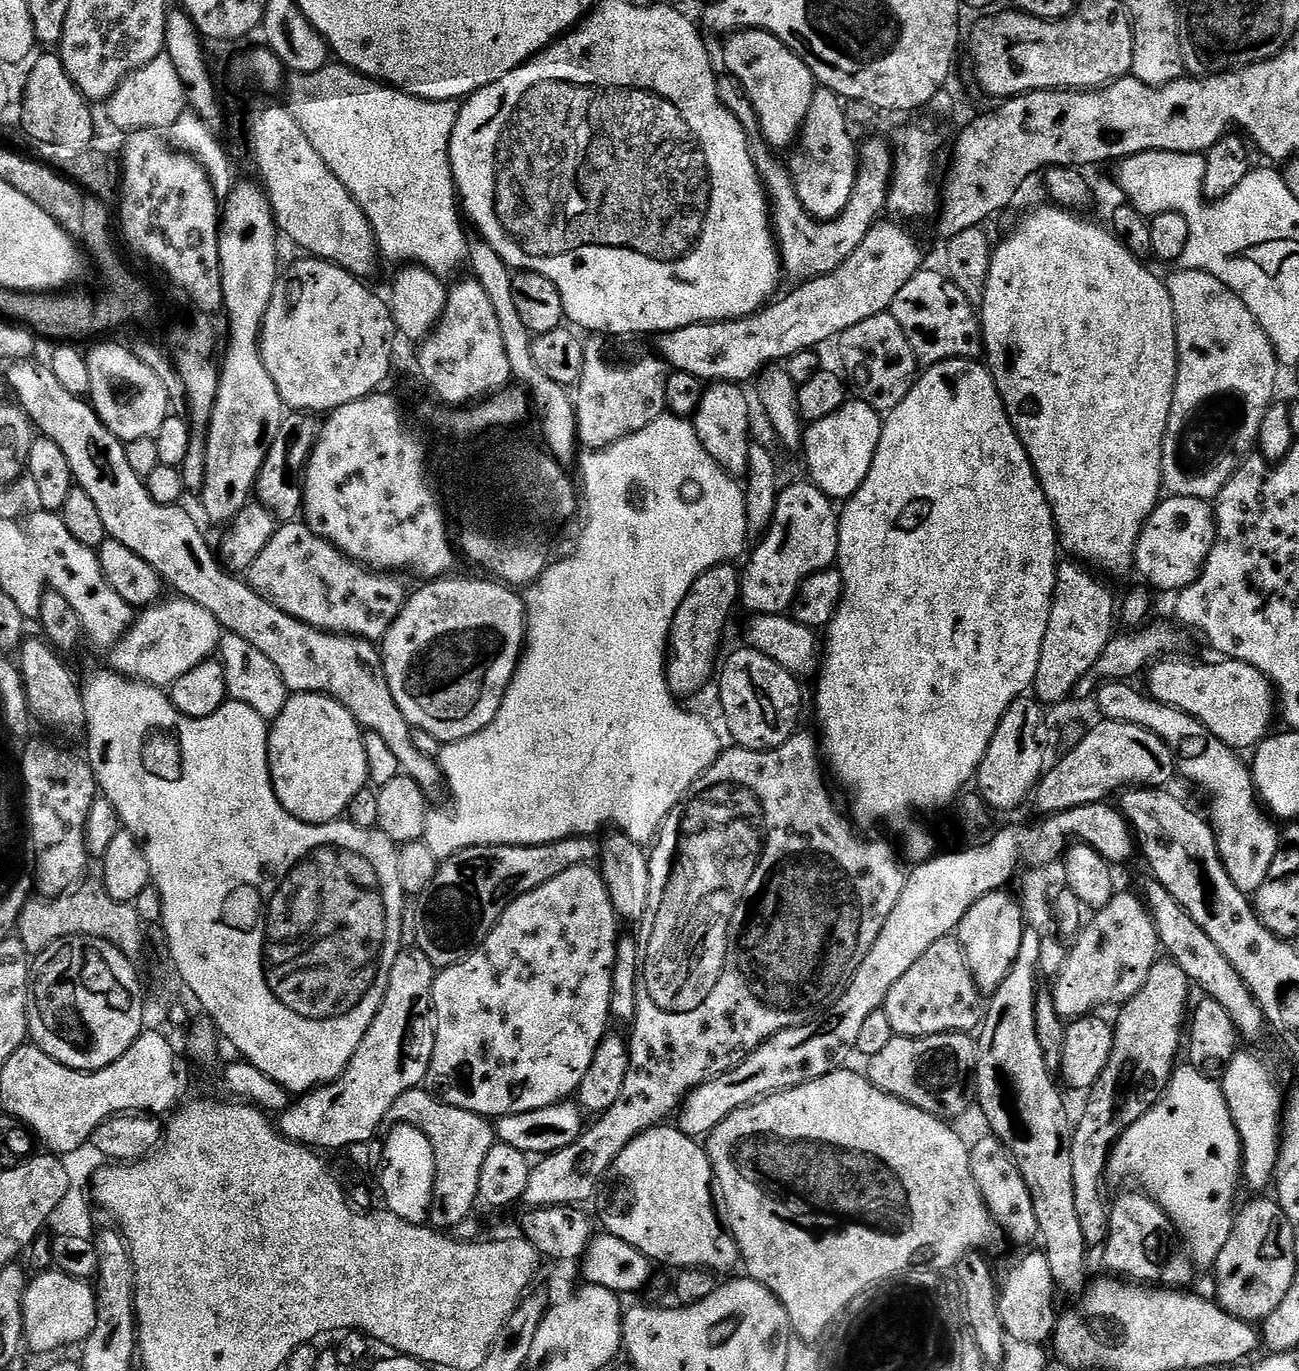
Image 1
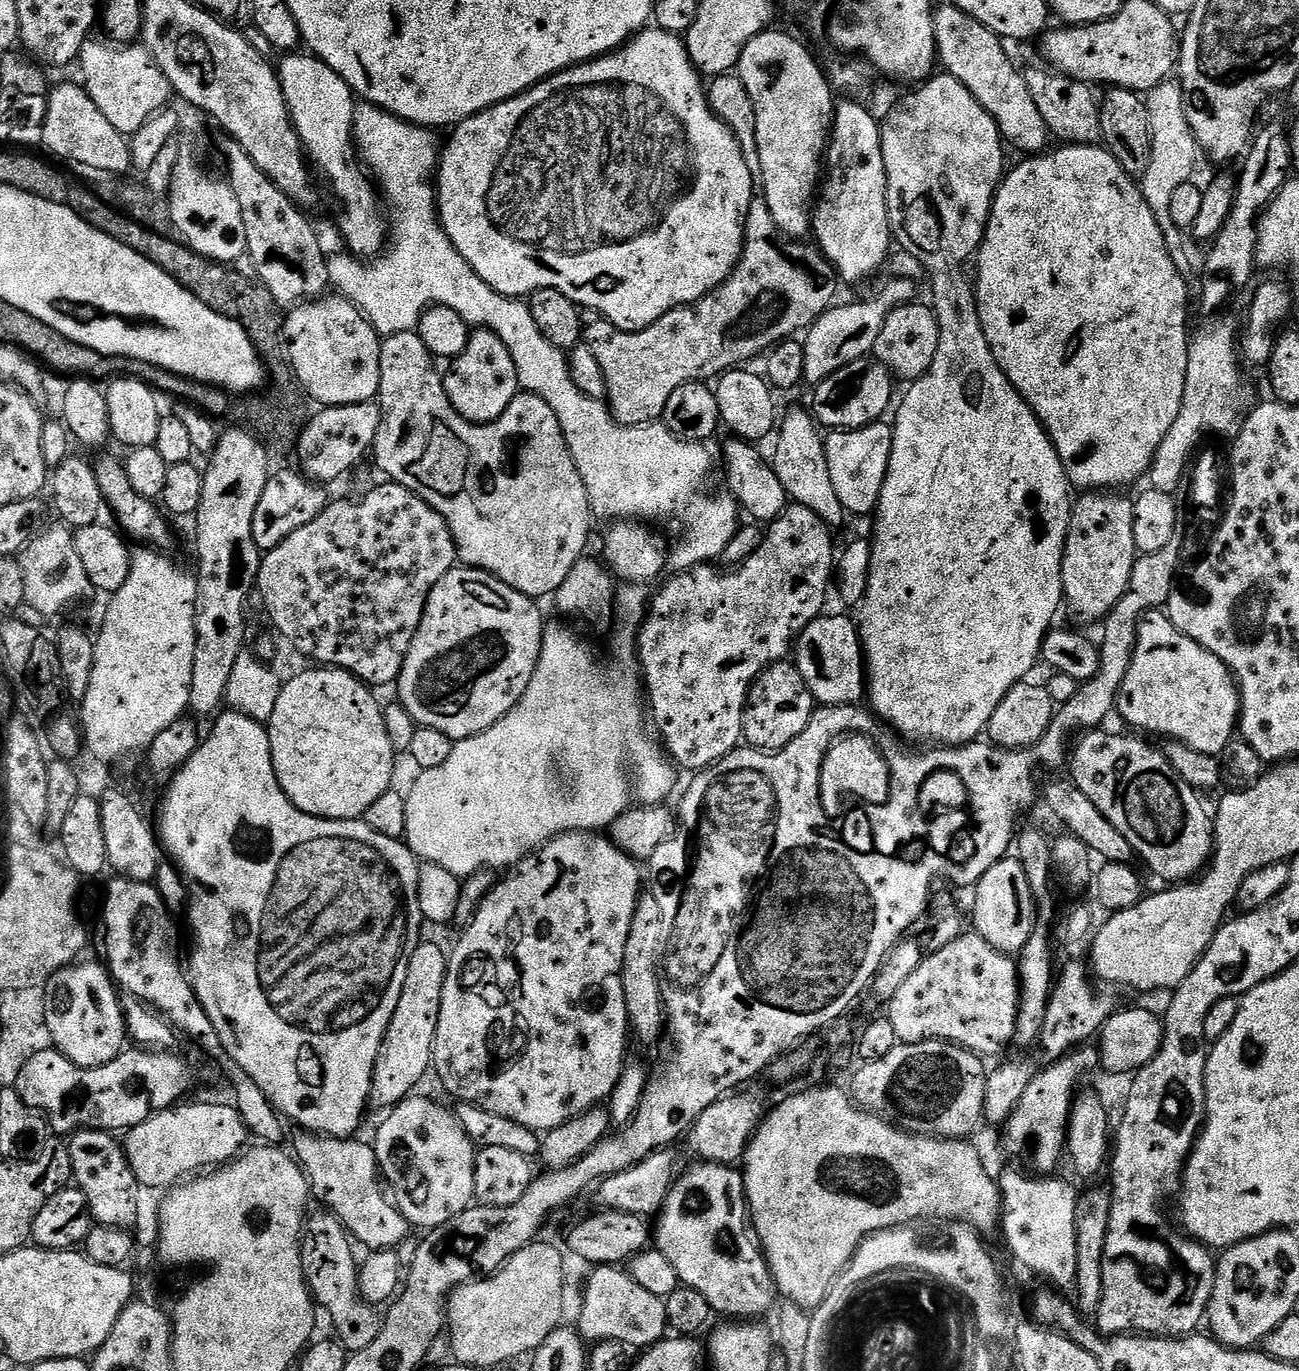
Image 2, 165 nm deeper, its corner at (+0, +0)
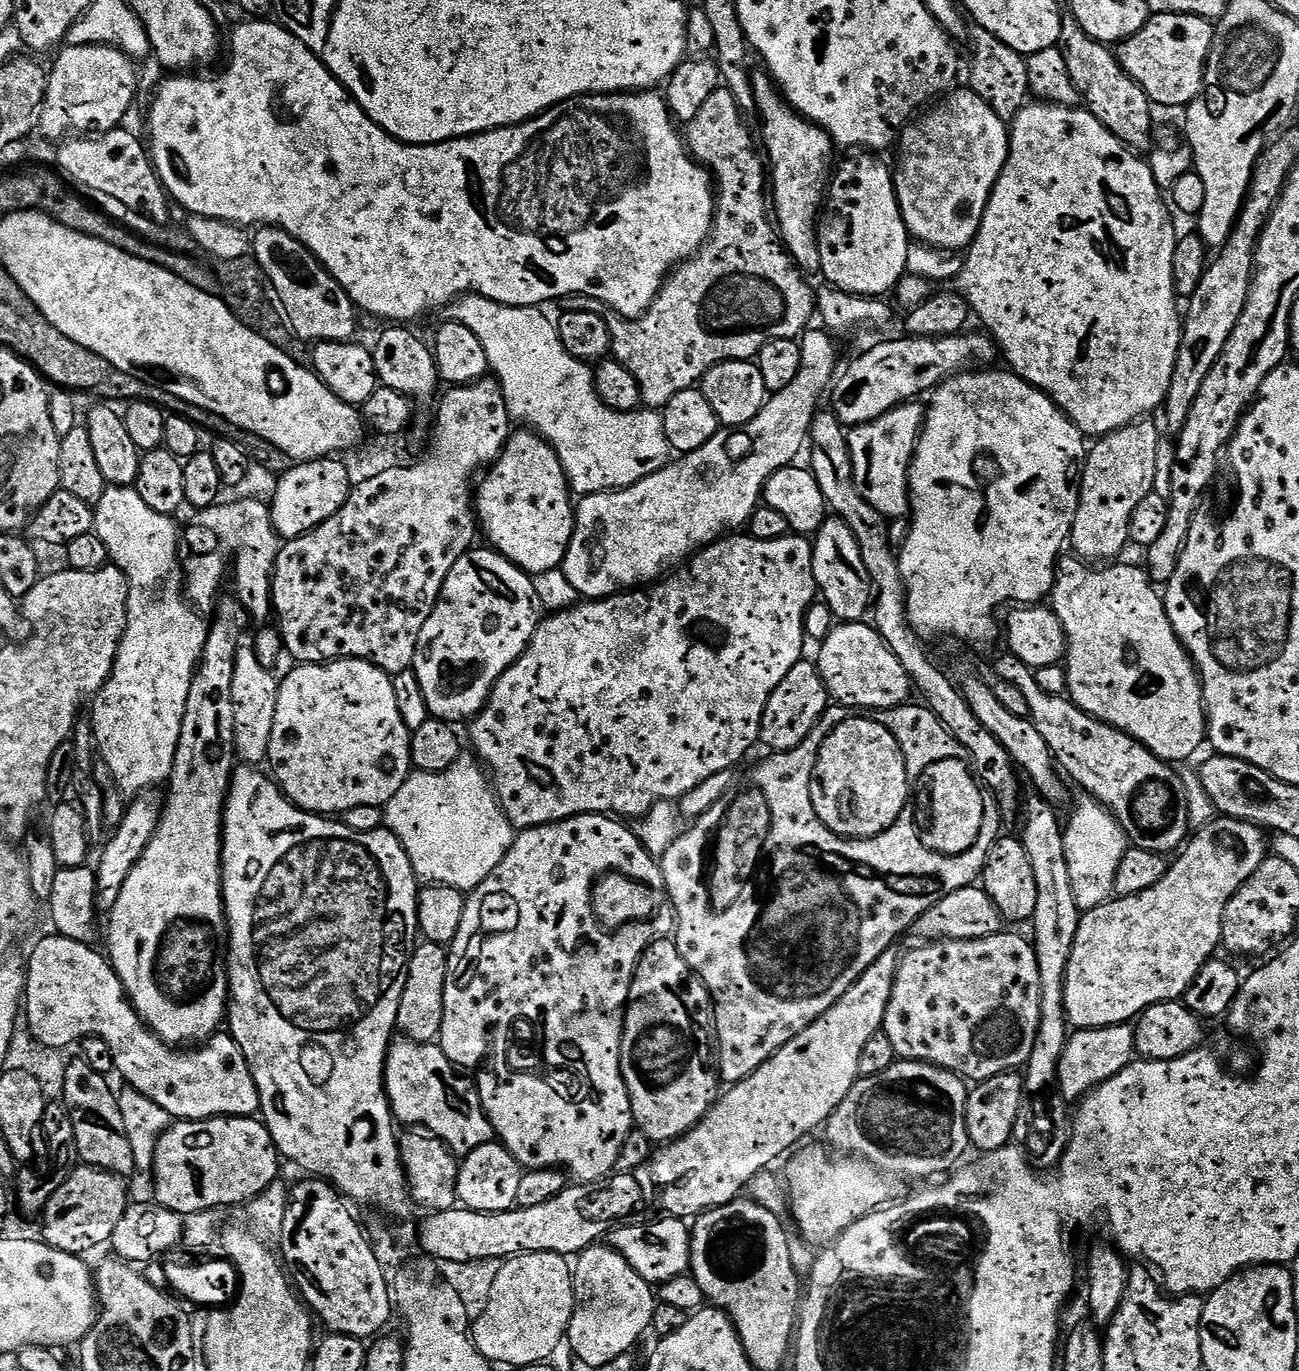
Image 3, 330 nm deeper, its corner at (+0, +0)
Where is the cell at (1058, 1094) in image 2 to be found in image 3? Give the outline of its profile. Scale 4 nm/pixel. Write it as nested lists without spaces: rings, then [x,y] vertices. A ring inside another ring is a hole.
[[[1131,1023],[1115,1024],[1105,1028],[1082,1028],[1073,1031],[1068,1037],[1066,1046],[1062,1050],[1062,1058],[1058,1062],[1058,1076],[1060,1078],[1060,1092],[1065,1100],[1079,1102],[1094,1088],[1101,1088],[1110,1078],[1114,1078],[1126,1066],[1132,1063],[1136,1056],[1136,1029]]]

